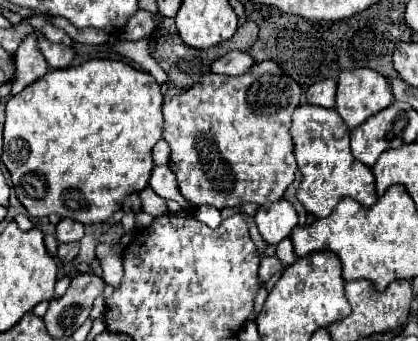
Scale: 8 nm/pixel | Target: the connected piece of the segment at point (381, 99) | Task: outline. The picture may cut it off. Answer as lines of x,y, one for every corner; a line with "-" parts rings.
370,68
346,70
338,78
334,110
342,116
350,130
360,126
378,110
388,108
392,102
394,96
388,80

